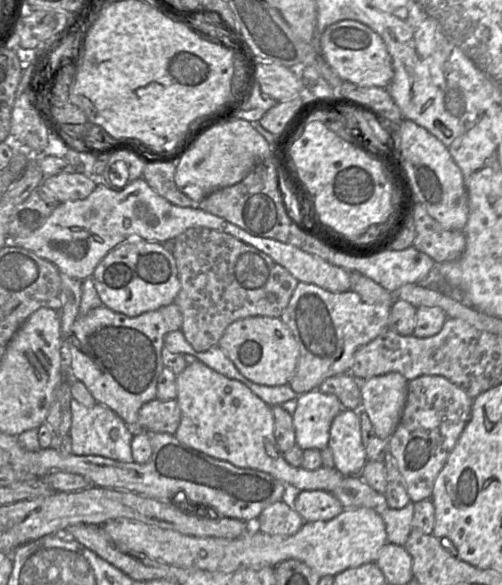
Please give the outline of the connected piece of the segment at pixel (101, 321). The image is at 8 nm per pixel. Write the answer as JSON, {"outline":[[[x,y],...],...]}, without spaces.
{"outline":[[[175,303],[136,317],[128,317],[102,305],[84,316],[78,316],[67,341],[71,356],[70,373],[82,382],[98,404],[114,411],[125,424],[138,426],[138,411],[147,402],[157,398],[157,380],[164,368],[162,349],[165,336],[181,329],[182,314]]]}

